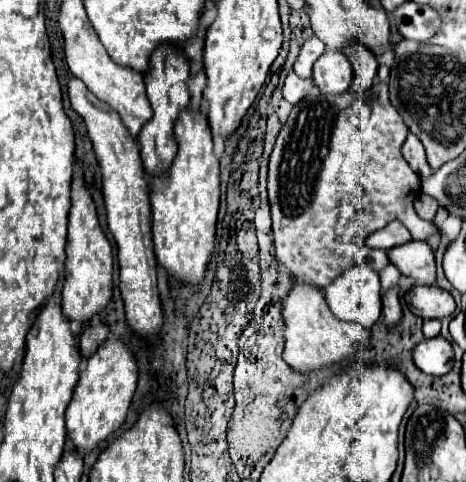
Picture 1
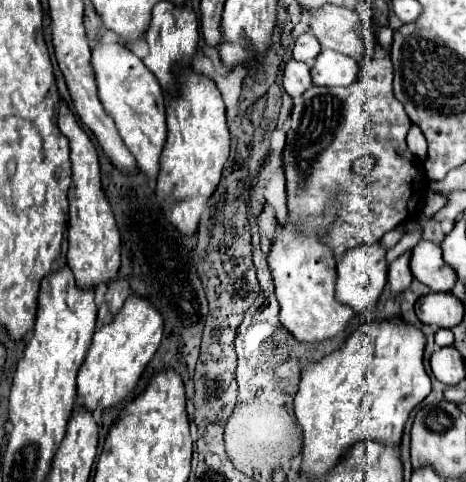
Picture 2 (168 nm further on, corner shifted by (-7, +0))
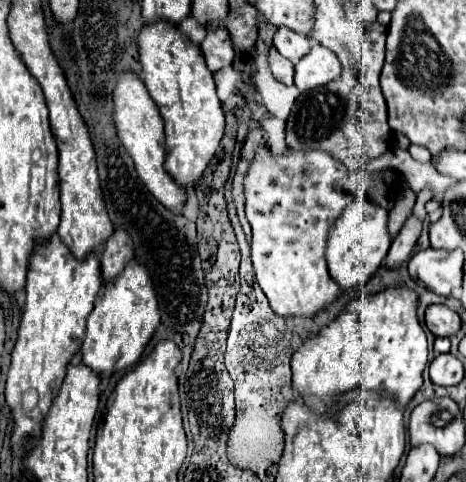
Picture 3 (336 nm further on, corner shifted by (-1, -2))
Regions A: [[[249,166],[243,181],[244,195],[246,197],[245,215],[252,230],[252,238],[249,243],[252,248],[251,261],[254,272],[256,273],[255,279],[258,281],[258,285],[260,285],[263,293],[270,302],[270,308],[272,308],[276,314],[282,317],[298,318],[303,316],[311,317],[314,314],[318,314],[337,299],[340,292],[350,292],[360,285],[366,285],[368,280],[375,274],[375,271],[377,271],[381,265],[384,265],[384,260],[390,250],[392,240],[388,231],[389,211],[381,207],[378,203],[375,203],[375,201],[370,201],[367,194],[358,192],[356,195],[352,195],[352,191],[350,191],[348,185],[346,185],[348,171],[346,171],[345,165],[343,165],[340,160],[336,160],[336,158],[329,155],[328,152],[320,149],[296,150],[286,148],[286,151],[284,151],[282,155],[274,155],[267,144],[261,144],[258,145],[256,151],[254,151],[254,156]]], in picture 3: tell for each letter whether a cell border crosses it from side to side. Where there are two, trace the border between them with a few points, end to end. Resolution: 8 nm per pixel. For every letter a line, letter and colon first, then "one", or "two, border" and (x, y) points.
A: two, border (356, 195), (332, 222), (326, 233), (324, 245), (327, 271), (341, 291)

